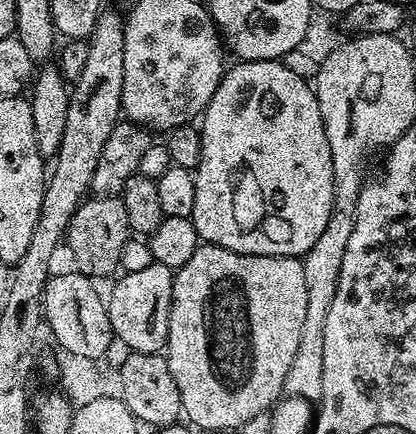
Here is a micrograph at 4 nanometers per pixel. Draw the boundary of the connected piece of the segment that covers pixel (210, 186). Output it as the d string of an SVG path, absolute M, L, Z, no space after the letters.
M257 60L256 62L234 63L236 66L226 71L223 78L217 84L217 92L209 100L206 110L201 115L201 160L199 167L193 171L197 197L193 204L193 212L190 219L197 228L200 239L204 243L229 248L238 254L276 254L282 258L299 258L307 254L313 244L317 244L317 236L325 232L329 224L329 216L333 208L333 156L329 152L329 140L325 136L325 128L321 120L321 108L319 107L318 93L313 89L312 83L307 82L295 70L290 70L283 60L270 62L269 60Z

